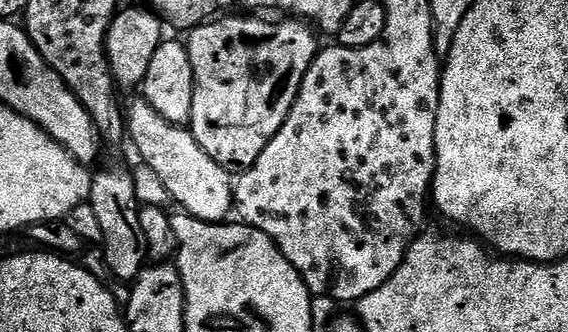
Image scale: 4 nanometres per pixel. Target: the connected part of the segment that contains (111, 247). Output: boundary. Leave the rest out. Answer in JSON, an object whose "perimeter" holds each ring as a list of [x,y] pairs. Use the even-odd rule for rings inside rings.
{"perimeter":[[[105,169],[102,173],[94,172],[92,178],[87,204],[95,207],[95,216],[103,230],[100,244],[105,248],[105,265],[111,276],[132,283],[147,265],[143,227],[139,227],[143,205],[137,202],[137,185],[125,169]]]}

